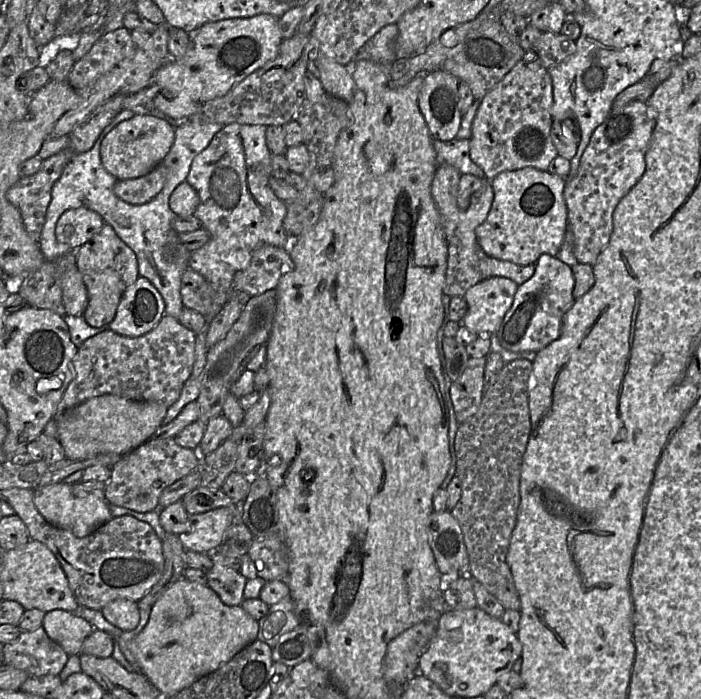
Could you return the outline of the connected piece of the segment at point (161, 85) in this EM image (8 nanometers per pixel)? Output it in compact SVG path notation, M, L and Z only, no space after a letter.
M258 14L248 18L231 18L209 22L188 33L190 45L187 53L180 59L171 59L160 67L151 77L151 84L157 86L154 107L176 121L182 121L196 114L208 101L227 94L248 75L273 60L283 41L279 19L270 14Z

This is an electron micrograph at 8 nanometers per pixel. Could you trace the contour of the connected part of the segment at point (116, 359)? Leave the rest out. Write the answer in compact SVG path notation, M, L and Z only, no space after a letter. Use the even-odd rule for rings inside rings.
M167 314L148 333L127 337L105 328L77 348L73 379L57 407L57 415L104 394L135 401L154 401L170 407L179 398L195 361L196 334Z

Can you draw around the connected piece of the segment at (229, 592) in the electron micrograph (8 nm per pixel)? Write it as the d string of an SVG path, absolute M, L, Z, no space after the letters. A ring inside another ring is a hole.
M218 550L208 554L213 562L212 568L206 572L207 585L216 592L221 601L228 606L239 606L244 600L244 588L247 578L242 573L241 557L227 557Z

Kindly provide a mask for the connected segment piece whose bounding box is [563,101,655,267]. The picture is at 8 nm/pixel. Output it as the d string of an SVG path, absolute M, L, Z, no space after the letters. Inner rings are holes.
M631 102L611 111L592 133L578 172L573 178L566 179L563 198L567 209L567 230L572 236L572 250L578 263L592 267L609 243L617 204L645 172L644 157L654 124L646 102Z

